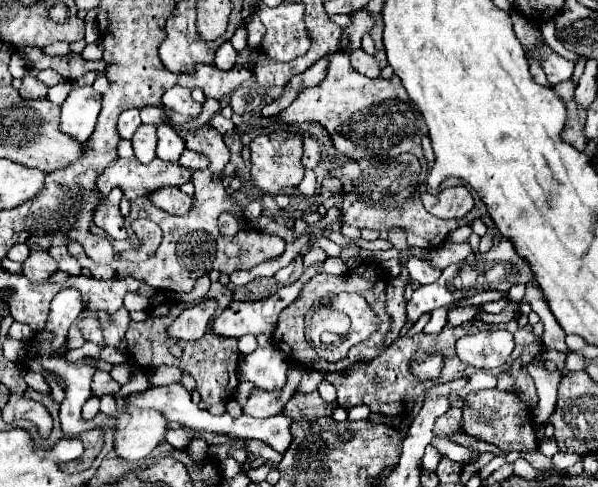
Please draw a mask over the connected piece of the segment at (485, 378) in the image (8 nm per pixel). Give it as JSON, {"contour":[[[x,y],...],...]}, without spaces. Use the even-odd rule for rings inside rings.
{"contour":[[[478,371],[478,373],[470,375],[470,377],[468,377],[468,385],[466,385],[462,391],[456,391],[454,395],[464,401],[466,395],[476,393],[476,391],[480,391],[480,389],[494,389],[494,387],[496,387],[496,381],[498,381],[498,375],[488,373],[488,371]]]}

